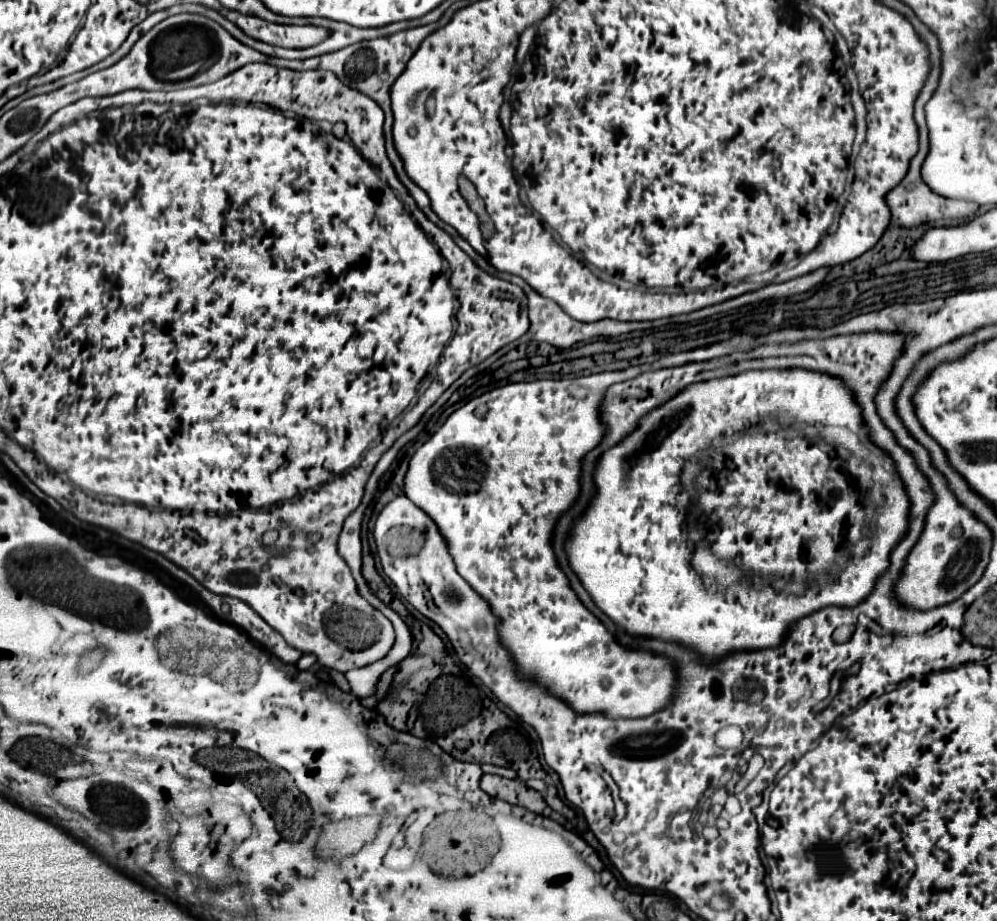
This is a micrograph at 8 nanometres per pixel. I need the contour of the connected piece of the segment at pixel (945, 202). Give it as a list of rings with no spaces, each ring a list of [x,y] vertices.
[[[922,150],[912,158],[910,162],[910,170],[906,174],[906,178],[888,194],[888,206],[892,210],[892,224],[890,226],[902,226],[902,228],[912,228],[918,224],[926,224],[926,222],[936,222],[936,220],[950,220],[950,218],[966,218],[972,216],[978,210],[976,202],[968,202],[968,200],[950,200],[950,198],[942,198],[938,194],[934,194],[920,176],[920,168],[924,162],[924,154]]]

